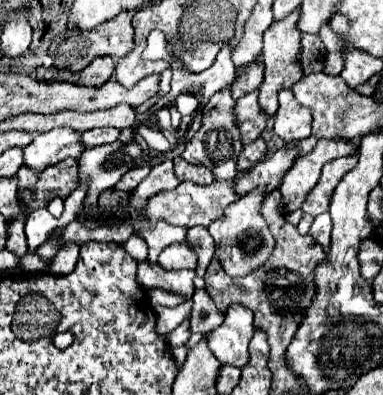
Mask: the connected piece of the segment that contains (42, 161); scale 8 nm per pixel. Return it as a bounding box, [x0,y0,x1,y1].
[24,128,85,172]

